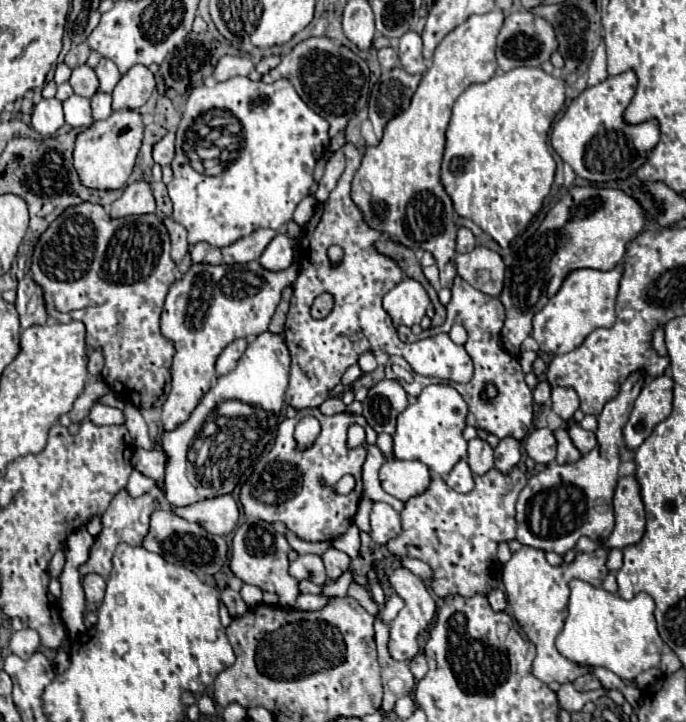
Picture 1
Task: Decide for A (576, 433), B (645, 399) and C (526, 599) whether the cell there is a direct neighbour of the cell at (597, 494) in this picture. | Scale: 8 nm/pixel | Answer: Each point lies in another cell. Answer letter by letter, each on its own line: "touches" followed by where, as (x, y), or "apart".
A: touches (594, 446)
B: touches (630, 414)
C: touches (534, 548)

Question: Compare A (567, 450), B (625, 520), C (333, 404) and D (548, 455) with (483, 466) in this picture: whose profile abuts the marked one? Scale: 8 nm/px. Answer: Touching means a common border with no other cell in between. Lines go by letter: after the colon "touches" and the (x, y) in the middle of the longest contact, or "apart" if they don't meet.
A: apart
B: apart
C: apart
D: apart

